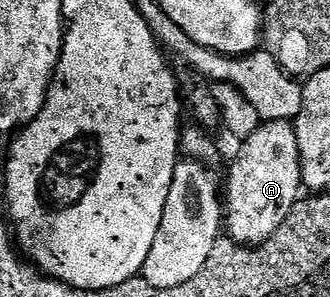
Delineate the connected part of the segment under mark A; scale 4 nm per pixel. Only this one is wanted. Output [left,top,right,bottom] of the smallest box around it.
[226,121,301,247]

